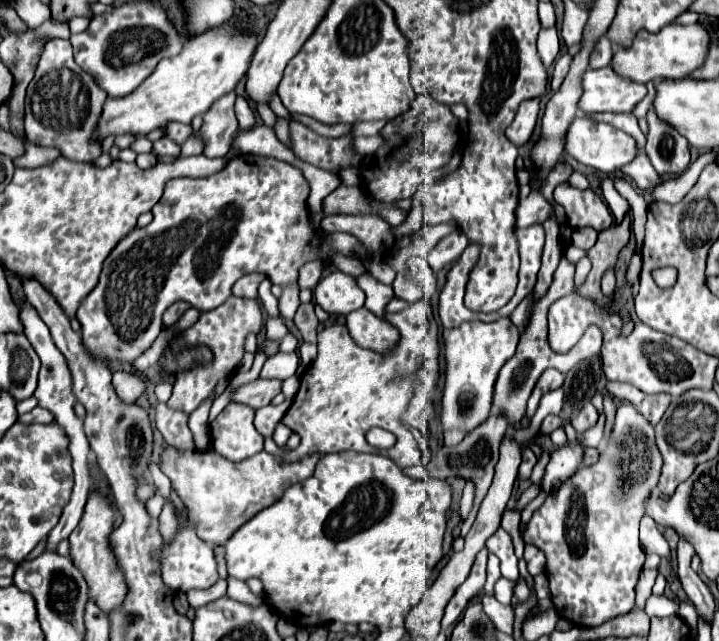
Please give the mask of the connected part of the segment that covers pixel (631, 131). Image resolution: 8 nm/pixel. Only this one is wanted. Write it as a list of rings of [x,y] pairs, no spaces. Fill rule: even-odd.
[[[599,113],[599,115],[591,115],[591,119],[595,121],[603,121],[613,125],[615,129],[625,131],[627,135],[631,135],[637,141],[637,149],[643,151],[645,149],[645,135],[637,125],[637,117],[633,113]]]

